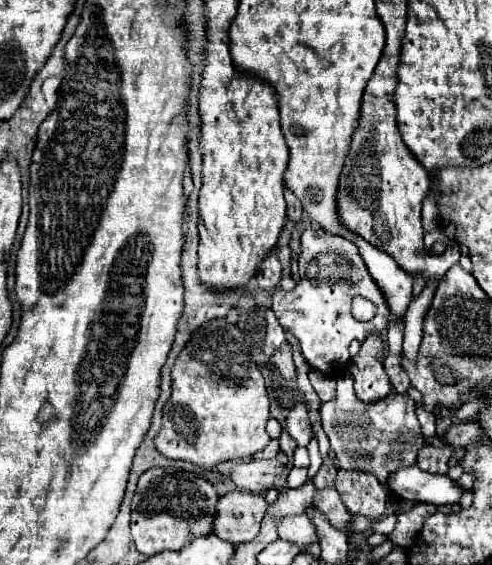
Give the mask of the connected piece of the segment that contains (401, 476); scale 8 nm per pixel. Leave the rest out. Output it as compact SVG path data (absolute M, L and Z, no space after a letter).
M418 466L394 470L386 480L386 488L402 500L428 502L436 506L456 504L464 492L446 474L430 474Z

